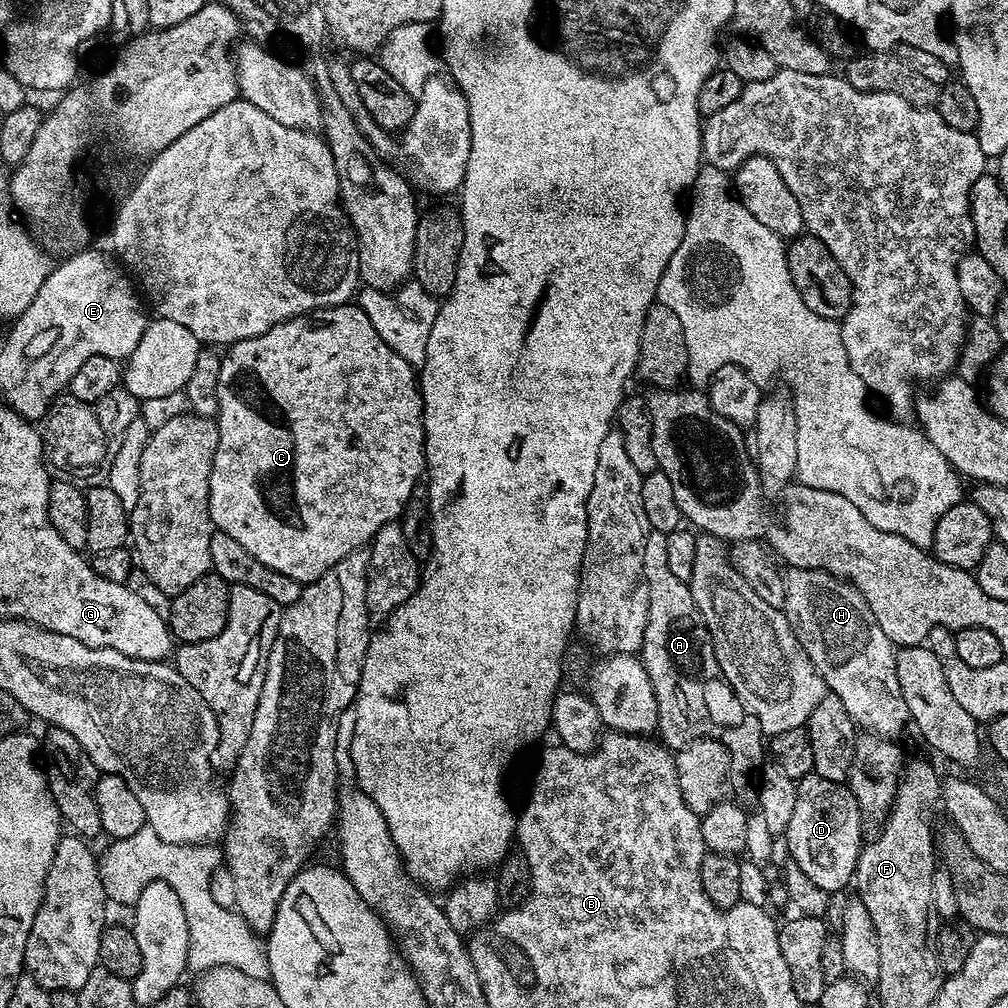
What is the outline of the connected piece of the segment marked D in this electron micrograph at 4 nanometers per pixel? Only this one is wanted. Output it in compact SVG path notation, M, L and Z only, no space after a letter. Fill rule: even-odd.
M815 774L798 780L794 798L794 814L786 833L791 863L802 866L817 886L830 894L840 892L853 883L860 857L860 807L852 791L844 784L830 782Z

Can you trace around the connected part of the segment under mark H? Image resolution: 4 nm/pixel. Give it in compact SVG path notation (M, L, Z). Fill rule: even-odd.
M791 567L785 575L785 611L793 618L794 627L800 644L804 648L804 653L810 658L811 664L818 670L820 676L824 680L825 687L835 696L842 699L842 704L850 714L851 718L863 731L878 733L879 736L894 738L902 730L902 724L909 721L908 706L905 702L905 696L901 683L898 682L897 664L896 664L896 648L892 640L887 638L882 631L882 626L878 625L878 620L874 617L873 610L866 604L866 600L861 592L851 584L851 581L843 577L834 576L828 571L820 568L793 568Z

